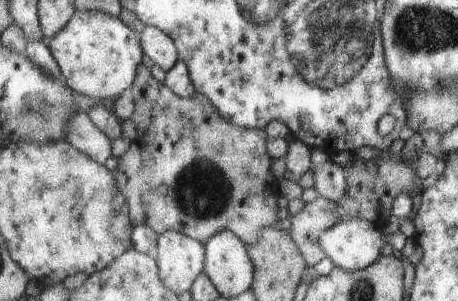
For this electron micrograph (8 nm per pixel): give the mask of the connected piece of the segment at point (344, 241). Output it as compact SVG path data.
M366 218L341 221L320 238L321 249L334 267L345 271L369 268L382 255L383 231Z

